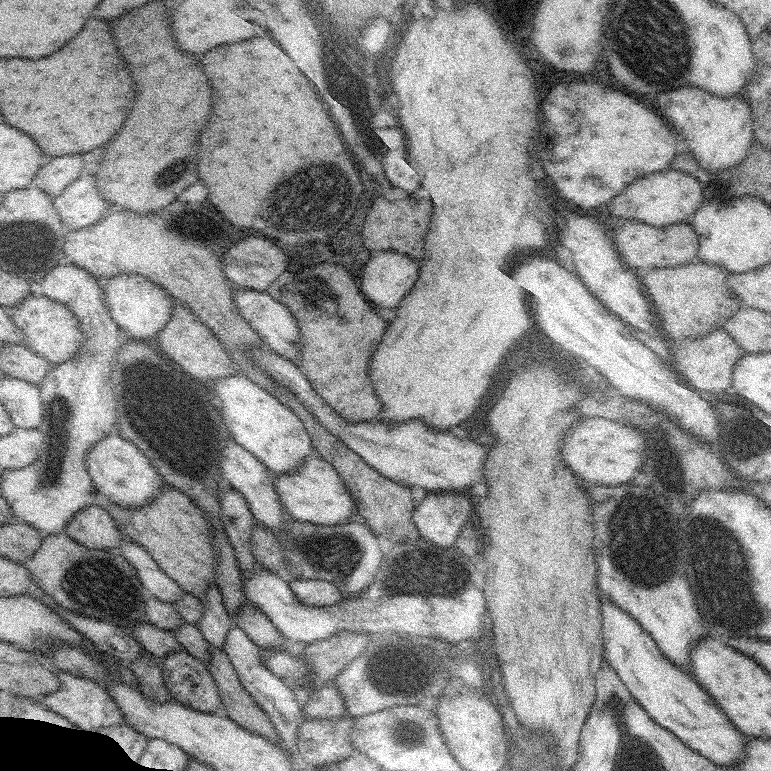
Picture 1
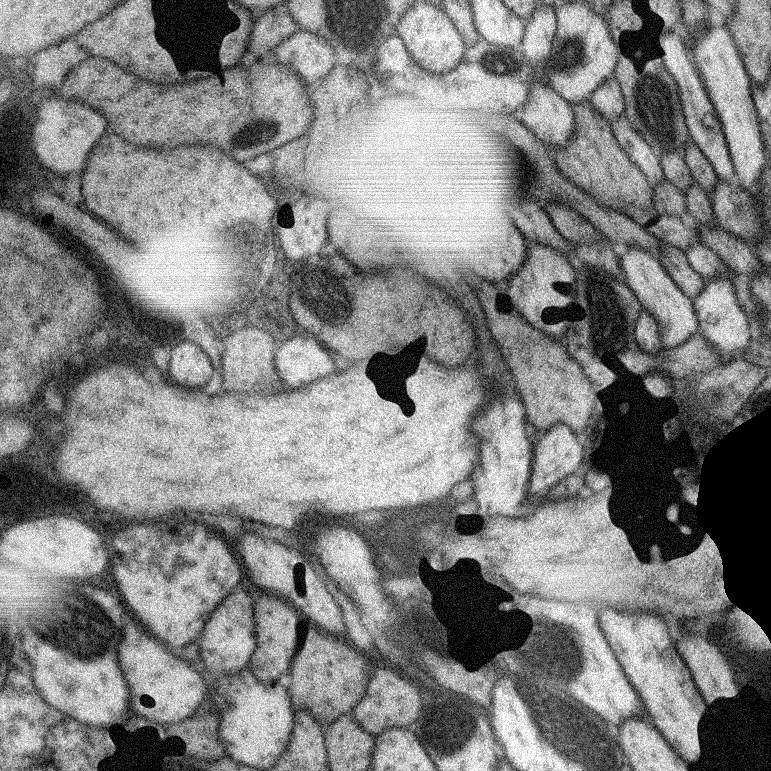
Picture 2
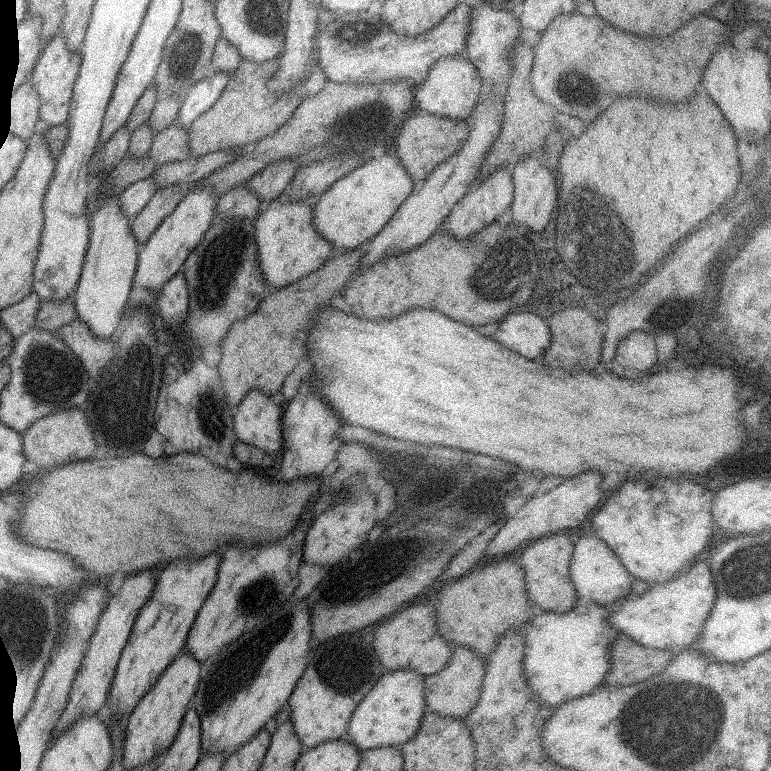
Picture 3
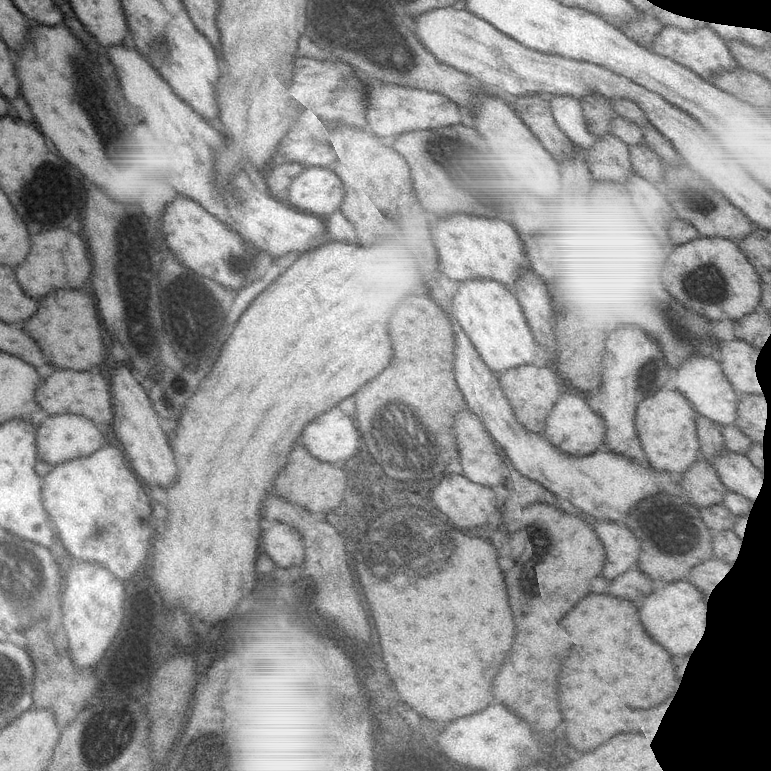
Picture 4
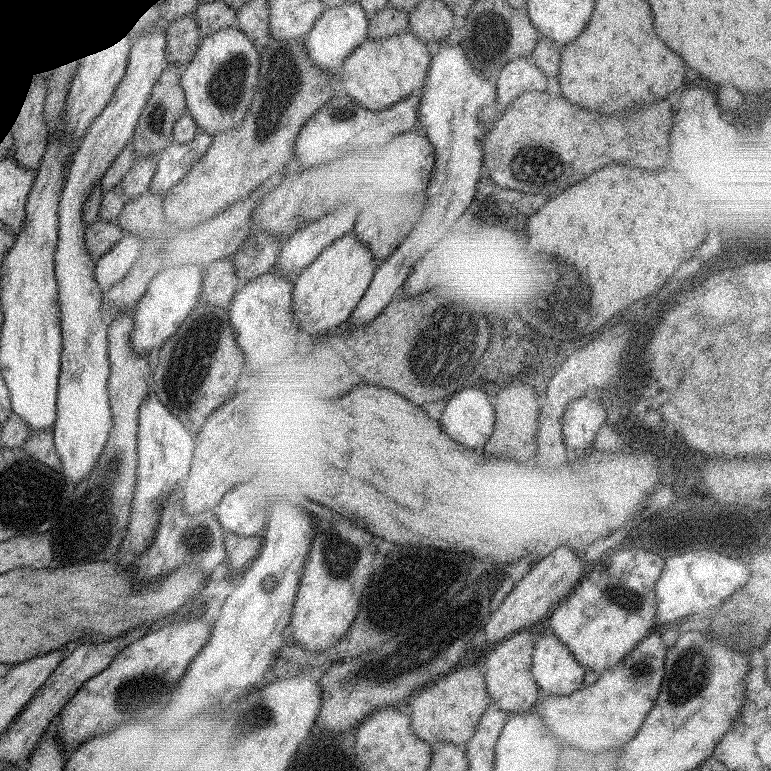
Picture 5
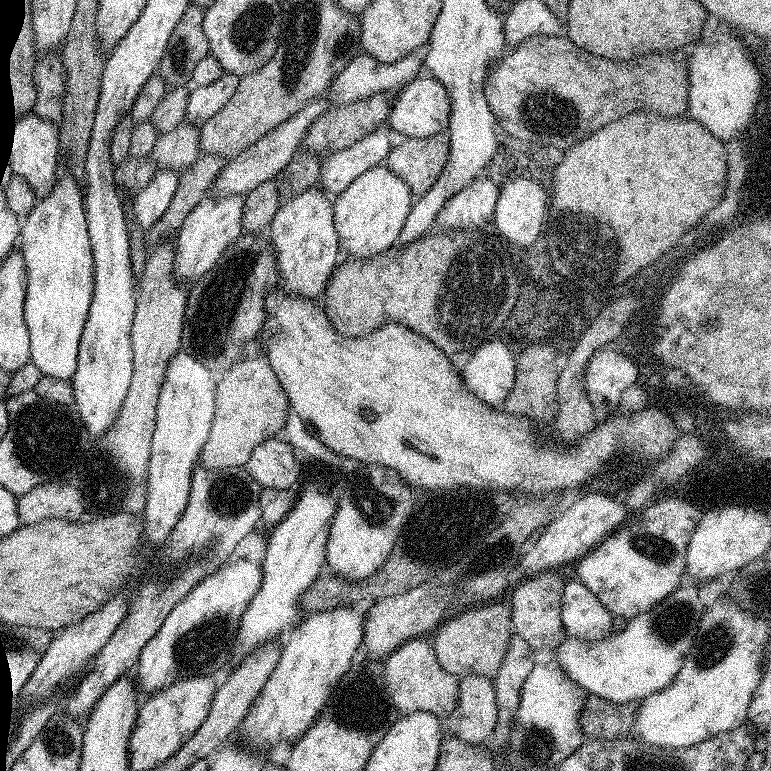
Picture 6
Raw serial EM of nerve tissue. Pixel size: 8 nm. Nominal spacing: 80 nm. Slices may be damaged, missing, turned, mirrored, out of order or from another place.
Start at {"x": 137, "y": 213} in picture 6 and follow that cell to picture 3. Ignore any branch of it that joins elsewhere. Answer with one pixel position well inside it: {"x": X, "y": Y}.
{"x": 136, "y": 197}

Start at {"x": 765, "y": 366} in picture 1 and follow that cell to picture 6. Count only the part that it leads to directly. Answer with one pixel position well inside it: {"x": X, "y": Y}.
{"x": 406, "y": 757}

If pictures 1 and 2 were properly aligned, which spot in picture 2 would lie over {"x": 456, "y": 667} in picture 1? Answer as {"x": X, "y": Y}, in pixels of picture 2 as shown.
{"x": 698, "y": 439}

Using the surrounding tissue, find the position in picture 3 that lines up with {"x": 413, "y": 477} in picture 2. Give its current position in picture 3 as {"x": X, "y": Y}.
{"x": 418, "y": 417}

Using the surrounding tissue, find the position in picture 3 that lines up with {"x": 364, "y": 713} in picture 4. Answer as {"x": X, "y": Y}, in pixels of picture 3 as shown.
{"x": 759, "y": 221}

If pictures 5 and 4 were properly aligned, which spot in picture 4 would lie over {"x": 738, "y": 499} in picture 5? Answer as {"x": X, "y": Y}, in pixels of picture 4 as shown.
{"x": 155, "y": 674}

